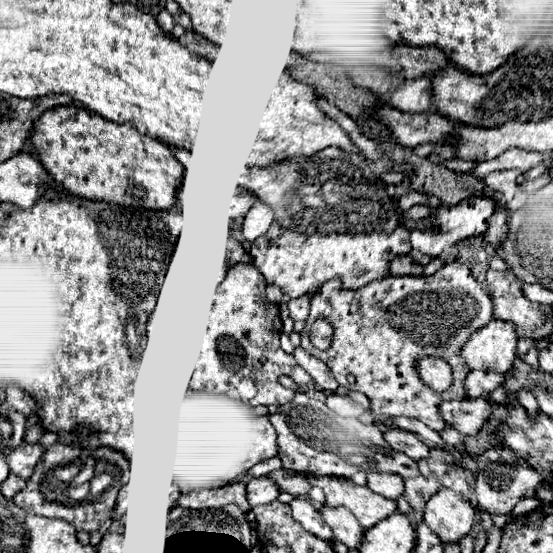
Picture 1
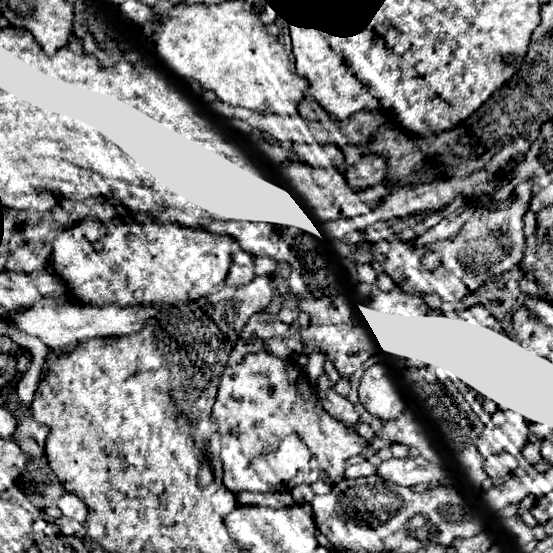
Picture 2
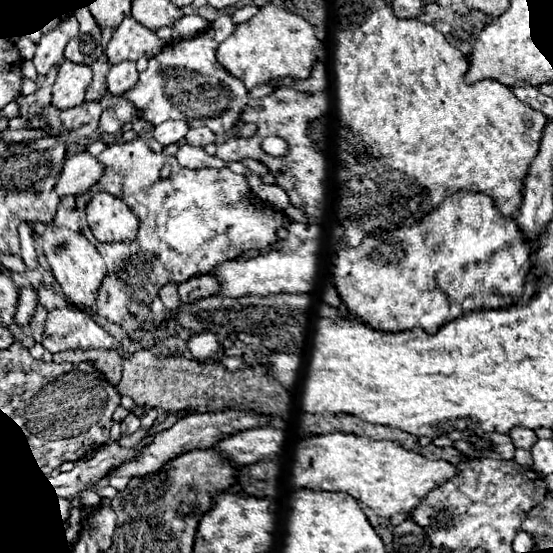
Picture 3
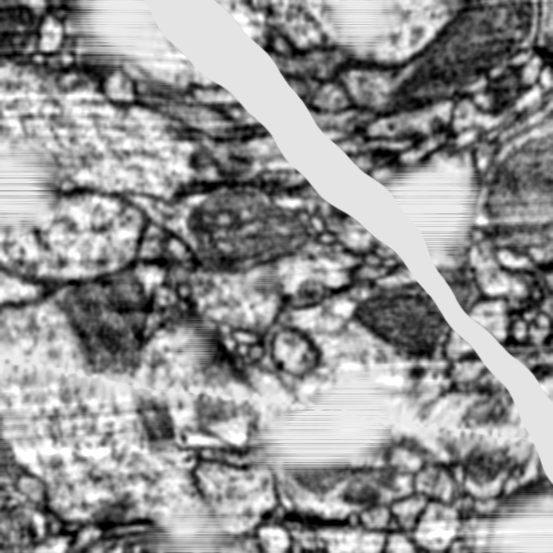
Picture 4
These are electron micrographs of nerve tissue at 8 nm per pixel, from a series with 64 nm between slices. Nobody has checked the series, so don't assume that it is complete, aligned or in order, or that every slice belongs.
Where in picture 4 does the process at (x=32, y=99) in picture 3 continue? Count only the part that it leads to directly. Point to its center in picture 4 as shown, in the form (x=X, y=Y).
(x=490, y=459)

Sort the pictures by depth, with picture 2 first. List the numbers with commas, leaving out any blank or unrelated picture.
2, 4, 1, 3

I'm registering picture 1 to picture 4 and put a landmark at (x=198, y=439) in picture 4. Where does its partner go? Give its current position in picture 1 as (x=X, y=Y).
(x=214, y=388)

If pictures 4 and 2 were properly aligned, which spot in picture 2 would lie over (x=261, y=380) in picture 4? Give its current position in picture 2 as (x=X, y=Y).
(x=343, y=414)

